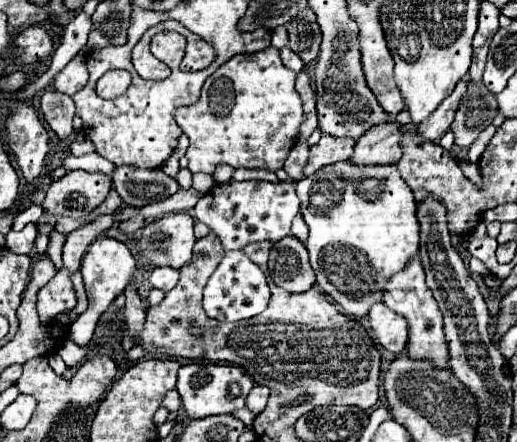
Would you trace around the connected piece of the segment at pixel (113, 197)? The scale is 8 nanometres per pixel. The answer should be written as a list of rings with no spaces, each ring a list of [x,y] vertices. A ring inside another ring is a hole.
[[[112,188],[110,194],[108,194],[108,198],[90,214],[90,220],[98,218],[98,216],[102,216],[102,214],[114,214],[116,210],[120,210],[120,206],[122,206],[122,198],[120,198],[118,192]]]

